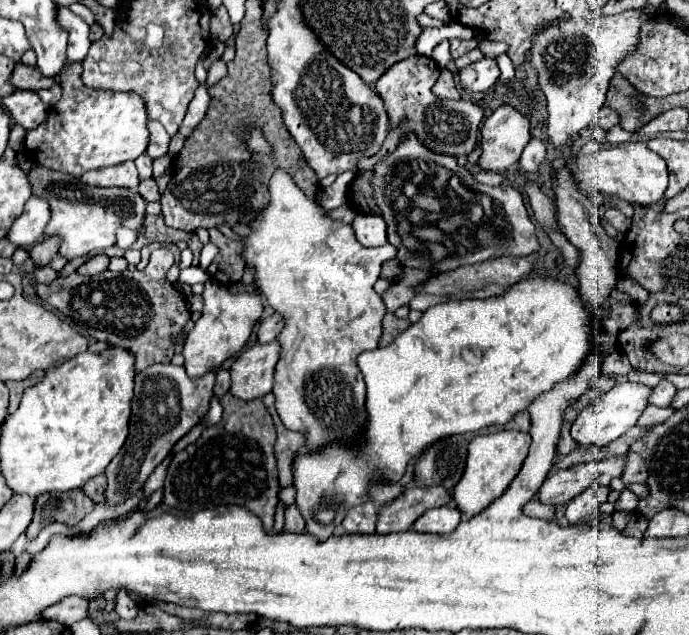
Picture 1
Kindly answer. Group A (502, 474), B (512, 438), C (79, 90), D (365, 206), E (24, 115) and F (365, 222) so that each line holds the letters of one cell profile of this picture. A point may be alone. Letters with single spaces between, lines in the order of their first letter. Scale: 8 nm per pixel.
A B
C
D
E
F

